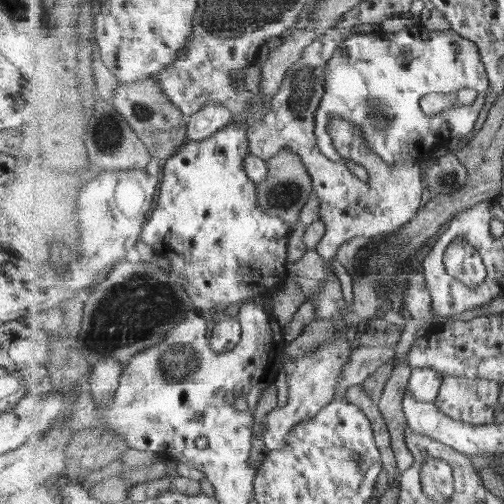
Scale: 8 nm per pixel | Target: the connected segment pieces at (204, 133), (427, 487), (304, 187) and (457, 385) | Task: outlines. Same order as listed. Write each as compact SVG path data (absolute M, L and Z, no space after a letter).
M207 102L205 107L188 119L188 140L203 141L214 136L235 119L234 113L221 102Z
M429 458L421 466L423 492L435 502L443 503L454 498L455 478L453 468L447 460Z
M281 151L273 158L267 160L268 174L266 180L261 182L257 193L257 204L269 215L283 218L290 228L294 228L299 220L299 212L311 194L315 192L312 179L306 170L305 164L299 154Z
M446 377L437 406L449 417L474 425L486 425L497 420L501 384L483 378Z

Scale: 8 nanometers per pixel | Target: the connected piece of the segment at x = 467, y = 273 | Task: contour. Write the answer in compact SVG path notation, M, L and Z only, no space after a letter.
M455 240L445 252L447 272L471 288L484 284L488 272L480 253L463 240Z

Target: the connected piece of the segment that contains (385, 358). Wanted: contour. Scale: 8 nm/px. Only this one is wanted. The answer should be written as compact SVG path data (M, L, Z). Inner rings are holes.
M396 344L393 346L386 347L358 347L353 350L351 353L351 359L349 359L349 363L343 367L343 371L341 371L341 381L338 382L335 388L335 397L339 399L343 396L346 389L351 388L351 386L357 386L359 384L363 384L373 372L376 372L381 366L387 365L394 353L391 348L395 348Z

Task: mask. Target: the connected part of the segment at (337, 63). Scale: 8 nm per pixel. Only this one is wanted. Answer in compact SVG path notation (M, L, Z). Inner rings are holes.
M423 23L415 25L409 29L401 29L395 32L374 32L374 33L355 33L351 34L345 42L343 42L336 50L335 56L332 60L329 60L328 68L326 69L326 80L325 80L325 92L323 99L320 103L320 108L316 113L316 136L318 139L318 146L325 156L328 156L331 162L341 162L344 163L344 156L341 156L339 150L335 147L335 142L333 141L333 136L330 132L330 122L332 120L332 115L340 117L342 120L352 122L361 131L368 148L371 153L377 154L380 158L377 163L385 162L387 165L394 166L397 165L404 157L406 158L416 158L417 161L421 162L425 158L425 152L429 152L429 148L437 148L437 140L453 140L453 137L463 137L470 134L475 128L475 122L479 118L479 112L483 110L483 104L485 104L485 98L490 93L490 80L488 78L488 72L485 68L485 62L481 58L481 50L473 40L469 40L464 36L461 36L458 32L452 28L451 30L429 30ZM461 88L471 88L477 92L477 96L471 104L471 106L461 106L455 108L449 108L444 110L434 116L429 116L429 112L425 112L425 108L419 106L421 100L425 100L425 96L429 96L431 92L457 92Z

